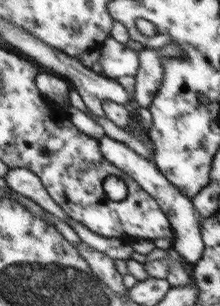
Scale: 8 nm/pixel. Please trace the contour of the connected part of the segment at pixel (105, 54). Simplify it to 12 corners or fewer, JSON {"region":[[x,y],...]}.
{"region":[[112,37],[97,67],[105,77],[137,75],[138,52]]}

